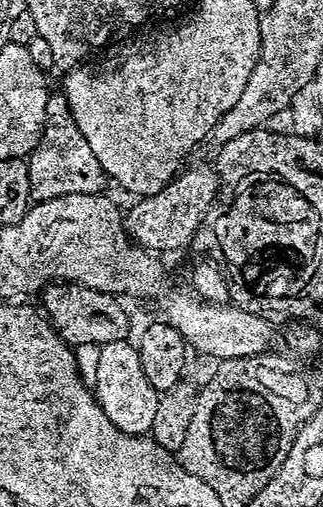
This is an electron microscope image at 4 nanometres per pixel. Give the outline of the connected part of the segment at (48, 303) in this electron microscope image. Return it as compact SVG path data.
M59 282L45 289L41 293L41 300L45 315L61 333L62 339L71 346L79 346L78 344L101 346L131 339L130 312L118 301L121 299L113 292L92 290L83 284Z

